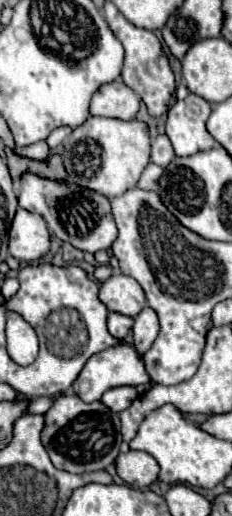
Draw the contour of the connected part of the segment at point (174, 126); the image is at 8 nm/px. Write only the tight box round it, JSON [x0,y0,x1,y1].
[167,93,215,157]

